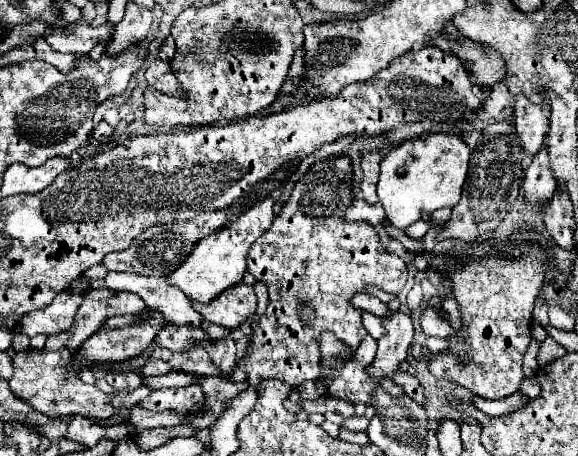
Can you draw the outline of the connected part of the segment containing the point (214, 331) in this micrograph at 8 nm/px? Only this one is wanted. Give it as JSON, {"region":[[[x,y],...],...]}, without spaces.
{"region":[[[205,321],[204,324],[202,324],[202,330],[206,332],[206,334],[209,334],[211,338],[214,339],[221,339],[231,332],[227,328],[212,324],[208,321]]]}

